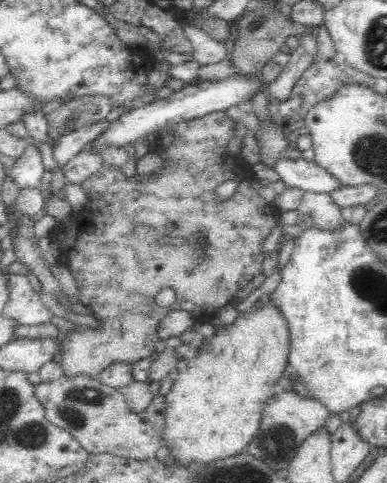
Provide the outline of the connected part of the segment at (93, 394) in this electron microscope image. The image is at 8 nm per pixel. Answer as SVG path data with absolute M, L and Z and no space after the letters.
M76 373L68 376L65 374L50 382L41 381L35 387L36 395L47 410L48 419L72 433L89 454L109 452L126 458L143 459L156 455L158 449L166 443L164 439L165 404L164 397L160 395L153 397L150 404L137 414L128 407L127 400L118 387L104 384L96 375Z

